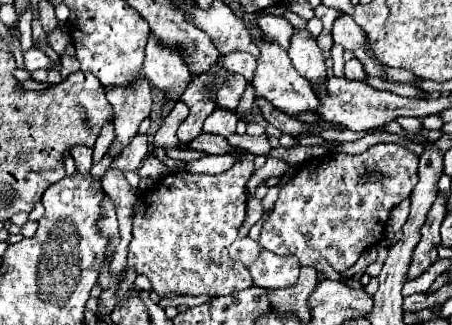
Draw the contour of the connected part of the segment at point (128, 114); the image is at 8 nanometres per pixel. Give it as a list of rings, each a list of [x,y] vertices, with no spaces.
[[[146,78],[134,80],[130,86],[116,86],[106,92],[108,102],[114,108],[114,128],[116,128],[116,140],[110,146],[110,154],[116,158],[124,146],[130,144],[130,140],[136,136],[138,126],[144,118],[148,118],[152,108],[152,94],[150,84]]]

